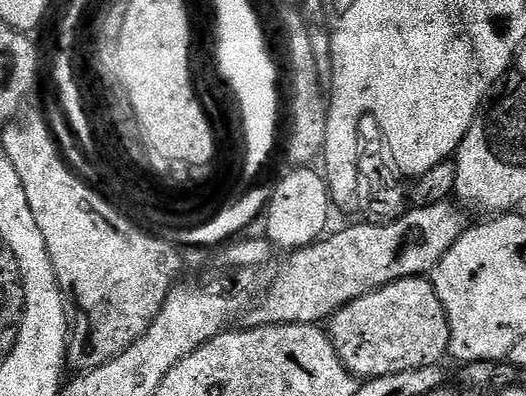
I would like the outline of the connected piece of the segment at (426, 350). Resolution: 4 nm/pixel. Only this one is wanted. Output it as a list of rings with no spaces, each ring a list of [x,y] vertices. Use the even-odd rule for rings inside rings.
[[[409,277],[388,283],[358,297],[338,310],[328,322],[330,340],[351,373],[362,369],[362,379],[388,376],[390,373],[437,366],[450,348],[450,324],[433,284],[426,277]]]

